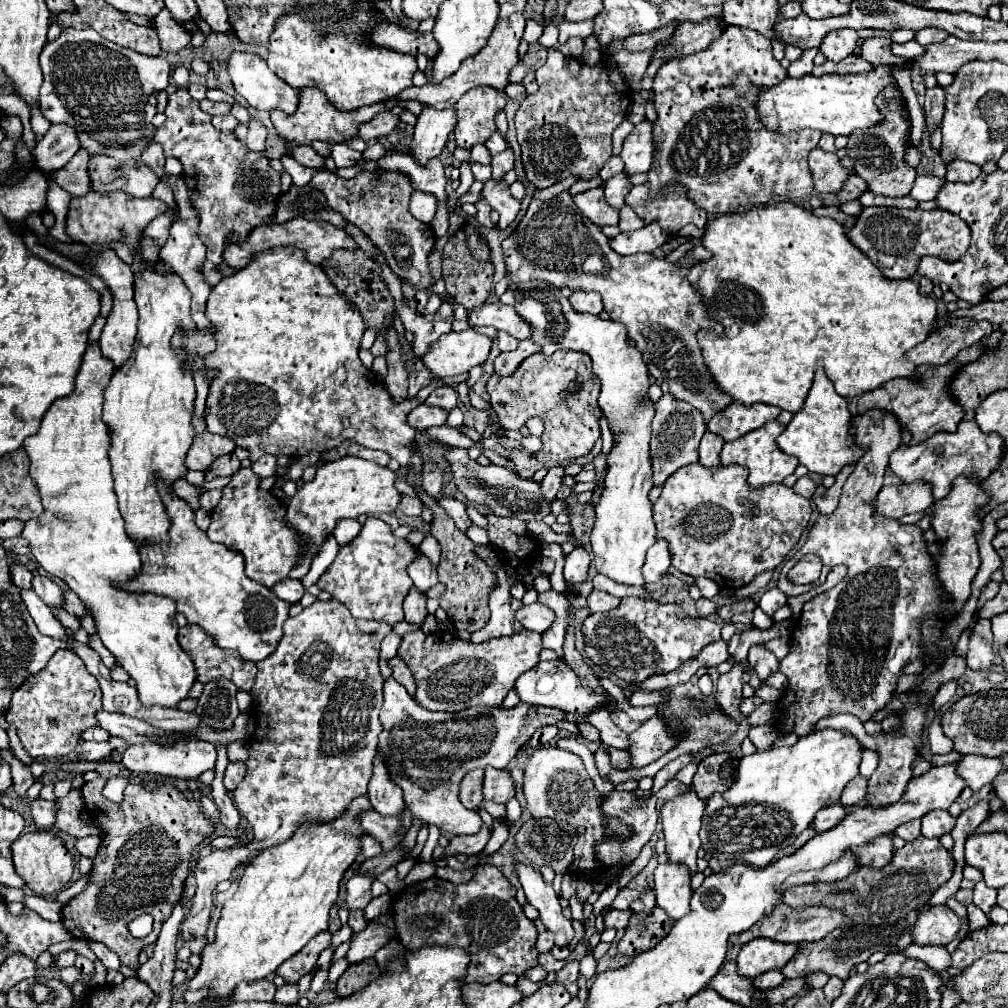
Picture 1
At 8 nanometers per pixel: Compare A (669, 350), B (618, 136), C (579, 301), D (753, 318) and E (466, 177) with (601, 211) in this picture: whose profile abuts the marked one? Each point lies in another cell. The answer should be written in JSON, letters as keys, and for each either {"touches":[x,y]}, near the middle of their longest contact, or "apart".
{"A":{"touches":[584,214]},"B":"apart","C":"apart","D":"apart","E":"apart"}

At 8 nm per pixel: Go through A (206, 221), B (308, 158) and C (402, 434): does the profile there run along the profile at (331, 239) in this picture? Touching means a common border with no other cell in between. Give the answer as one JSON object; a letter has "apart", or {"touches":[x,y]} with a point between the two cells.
{"A":{"touches":[254,229]},"B":"apart","C":{"touches":[280,246]}}

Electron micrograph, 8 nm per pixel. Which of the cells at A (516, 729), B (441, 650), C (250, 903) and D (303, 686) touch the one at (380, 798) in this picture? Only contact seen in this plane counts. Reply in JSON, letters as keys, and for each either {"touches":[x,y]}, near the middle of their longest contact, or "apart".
{"A":{"touches":[393,779]},"B":"apart","C":{"touches":[369,801]},"D":{"touches":[371,774]}}

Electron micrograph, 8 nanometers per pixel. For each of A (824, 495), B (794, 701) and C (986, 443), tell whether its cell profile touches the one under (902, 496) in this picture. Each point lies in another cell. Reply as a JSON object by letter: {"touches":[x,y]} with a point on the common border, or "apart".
{"A":"apart","B":{"touches":[881,513]},"C":{"touches":[924,481]}}

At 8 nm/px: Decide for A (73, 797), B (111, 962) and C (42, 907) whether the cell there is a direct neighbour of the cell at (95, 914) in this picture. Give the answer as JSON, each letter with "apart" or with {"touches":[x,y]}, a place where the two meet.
{"A":{"touches":[82,798]},"B":{"touches":[108,949]},"C":{"touches":[61,912]}}

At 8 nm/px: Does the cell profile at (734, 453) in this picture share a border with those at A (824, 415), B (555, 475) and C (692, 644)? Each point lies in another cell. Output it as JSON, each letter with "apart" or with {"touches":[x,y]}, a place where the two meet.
{"A":{"touches":[784,451]},"B":"apart","C":"apart"}

